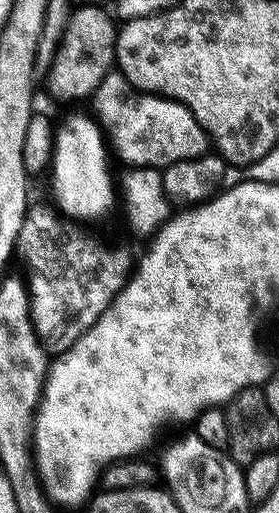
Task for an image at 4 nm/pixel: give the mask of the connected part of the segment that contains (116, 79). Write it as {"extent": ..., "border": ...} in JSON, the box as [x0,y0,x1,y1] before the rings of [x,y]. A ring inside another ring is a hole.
{"extent":[91,72,209,168],"border":[[[109,72],[91,94],[91,102],[91,113],[111,153],[116,153],[128,168],[163,168],[178,160],[194,160],[209,153],[207,132],[182,103],[173,98],[135,90],[124,74]]]}

